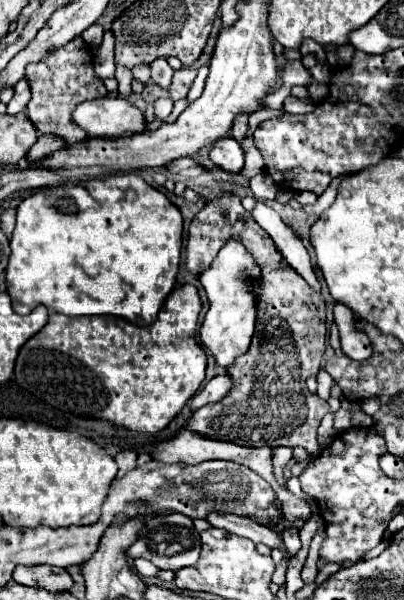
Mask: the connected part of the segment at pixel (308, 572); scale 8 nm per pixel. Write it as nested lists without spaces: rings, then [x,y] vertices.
[[[321,529],[314,535],[311,540],[308,556],[301,571],[301,578],[305,584],[313,583],[316,579],[318,573],[317,561],[319,558],[319,550],[325,538],[326,536],[324,533],[324,529]]]

